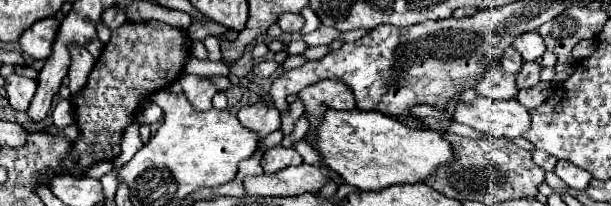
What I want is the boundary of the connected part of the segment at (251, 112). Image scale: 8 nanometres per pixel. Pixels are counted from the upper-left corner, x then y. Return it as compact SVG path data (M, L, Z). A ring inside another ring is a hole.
M264 101L264 103L254 103L254 105L246 105L242 107L238 113L236 113L238 121L246 127L246 129L252 129L254 133L258 133L260 141L280 129L280 113L278 109L270 103L270 101Z

